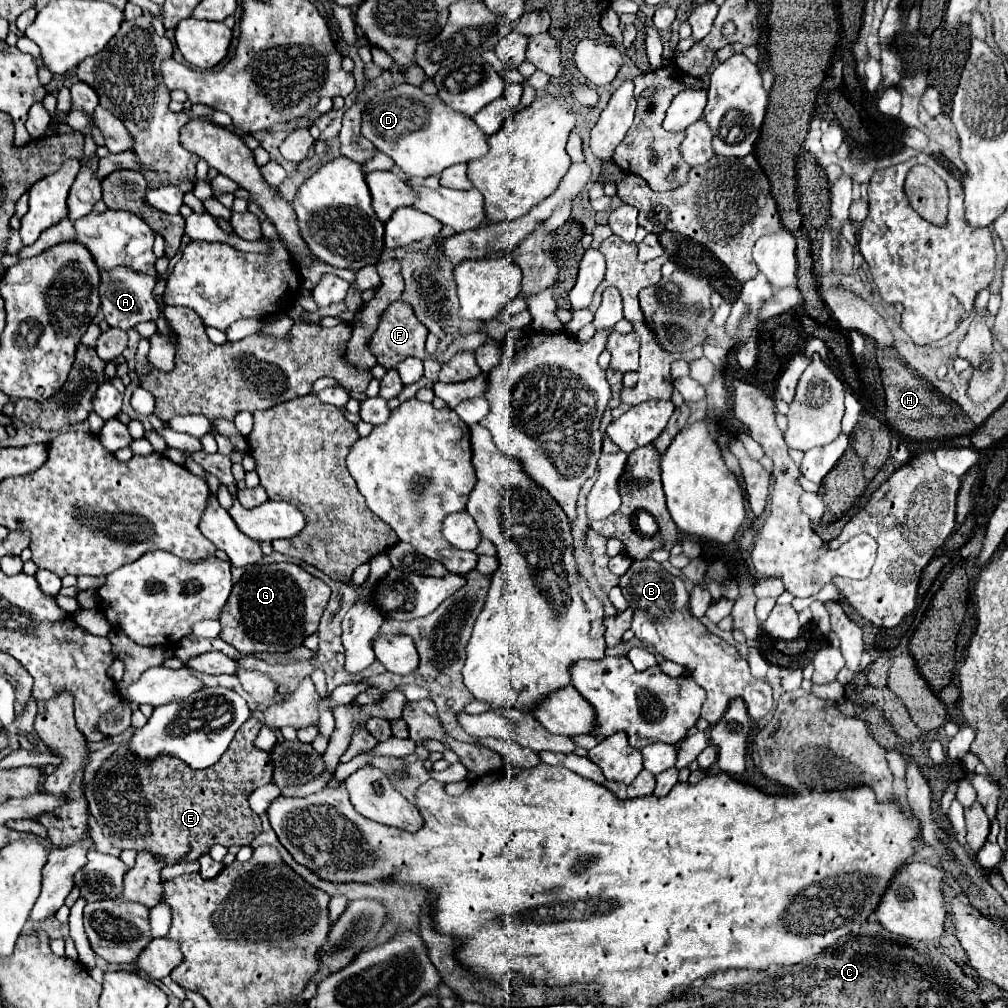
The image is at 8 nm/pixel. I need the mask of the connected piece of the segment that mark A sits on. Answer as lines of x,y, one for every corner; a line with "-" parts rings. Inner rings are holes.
117,266
113,270
101,270
99,298
101,298
101,310
105,314
107,324
113,328
121,328
121,330
131,330
139,322
157,320
159,308
151,296
155,282
157,282
157,278
143,274
143,272
135,272
125,266

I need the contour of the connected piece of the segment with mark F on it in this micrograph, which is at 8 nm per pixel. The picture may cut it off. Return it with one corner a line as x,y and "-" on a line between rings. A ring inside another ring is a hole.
397,300
383,312
379,328
371,340
371,352
385,368
395,368
407,356
427,360
427,334
429,332
421,326
411,306

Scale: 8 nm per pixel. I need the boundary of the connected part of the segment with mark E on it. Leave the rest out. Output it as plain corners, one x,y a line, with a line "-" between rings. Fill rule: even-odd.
249,718
241,726
241,730
237,730
229,750
221,756
221,762
217,762
217,766
209,770
197,772
189,770
189,766
185,766
179,758
165,756
153,762
141,762
125,746
103,764
103,768
95,774
95,780
87,786
85,796
89,802
89,812
95,816
95,820
103,828
105,838
113,846
117,846
119,850
147,850
153,852
157,858
165,860
167,864
197,860
201,854
209,852
211,844
223,844
227,848
233,844
251,844
251,840
261,832
261,818
249,808
247,798
255,788
263,784
261,780
271,780
273,774
269,754
253,746
259,728
259,722

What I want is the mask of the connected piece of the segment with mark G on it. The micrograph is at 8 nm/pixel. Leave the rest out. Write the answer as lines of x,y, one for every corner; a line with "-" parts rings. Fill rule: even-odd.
279,562
251,566
233,586
231,596
219,614
219,636
245,654
285,652
297,648
307,636
317,632
329,596
329,586
297,564

